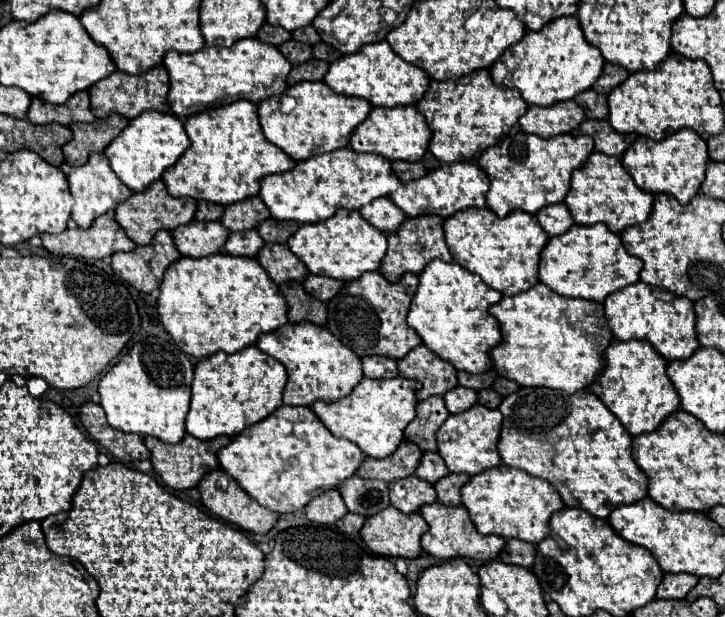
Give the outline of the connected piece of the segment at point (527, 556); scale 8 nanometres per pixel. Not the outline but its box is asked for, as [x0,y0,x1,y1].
[499,538,537,568]

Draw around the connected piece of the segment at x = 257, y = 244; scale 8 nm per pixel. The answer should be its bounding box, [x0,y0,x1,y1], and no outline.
[225,230,263,258]

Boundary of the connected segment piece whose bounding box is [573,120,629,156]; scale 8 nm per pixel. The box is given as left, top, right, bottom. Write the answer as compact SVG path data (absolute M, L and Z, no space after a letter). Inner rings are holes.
M585 120L579 128L573 130L573 134L575 132L589 134L595 140L595 150L607 156L623 156L629 146L623 134L615 132L607 120Z

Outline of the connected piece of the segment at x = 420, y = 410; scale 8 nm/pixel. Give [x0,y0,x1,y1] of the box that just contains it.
[405,396,449,452]

